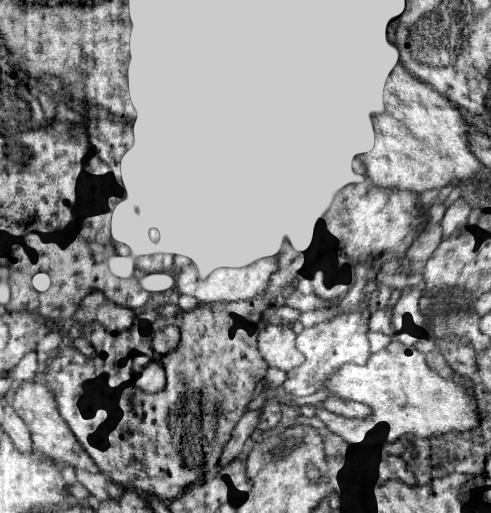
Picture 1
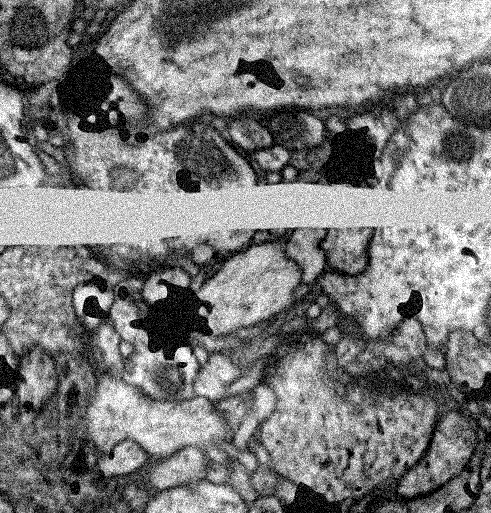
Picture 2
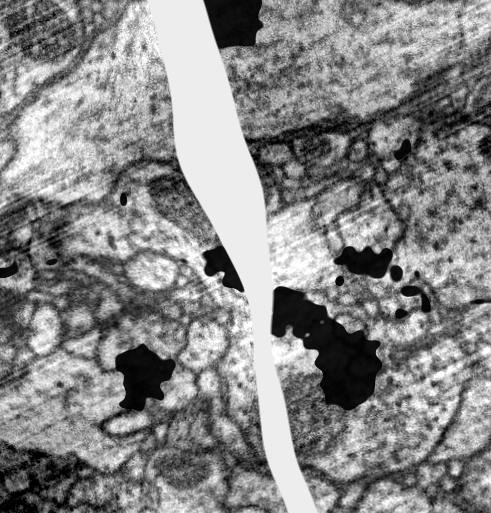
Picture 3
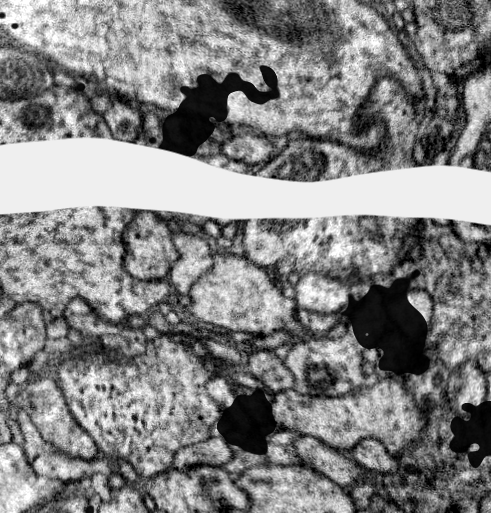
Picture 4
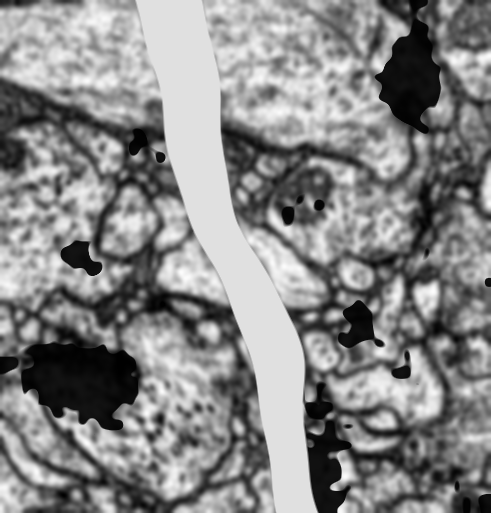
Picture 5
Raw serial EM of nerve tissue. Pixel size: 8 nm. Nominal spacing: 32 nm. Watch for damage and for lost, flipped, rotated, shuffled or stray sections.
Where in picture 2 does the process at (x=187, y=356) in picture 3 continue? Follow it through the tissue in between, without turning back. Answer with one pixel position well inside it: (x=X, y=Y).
(x=215, y=379)

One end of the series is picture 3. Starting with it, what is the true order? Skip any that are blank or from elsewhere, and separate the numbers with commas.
3, 1, 5, 4, 2

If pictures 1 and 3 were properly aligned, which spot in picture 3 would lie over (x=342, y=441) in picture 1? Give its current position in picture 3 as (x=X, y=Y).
(x=127, y=468)

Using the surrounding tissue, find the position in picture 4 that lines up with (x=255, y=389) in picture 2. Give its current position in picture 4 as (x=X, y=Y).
(x=223, y=380)

